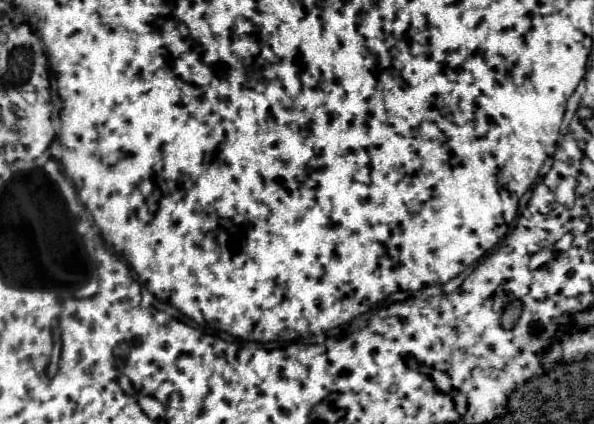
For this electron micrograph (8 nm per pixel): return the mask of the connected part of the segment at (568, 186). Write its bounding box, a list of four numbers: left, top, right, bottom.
[555,177,578,208]

